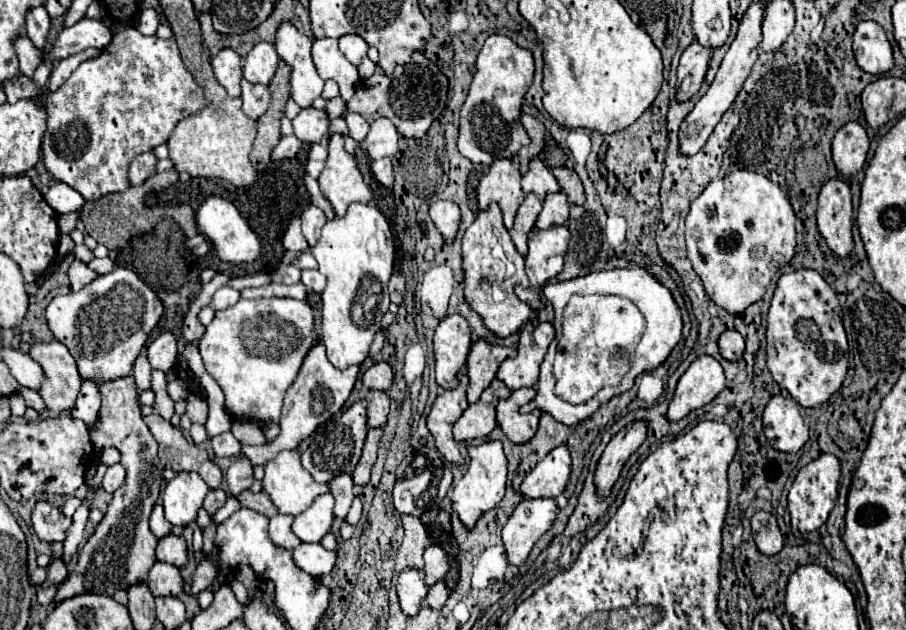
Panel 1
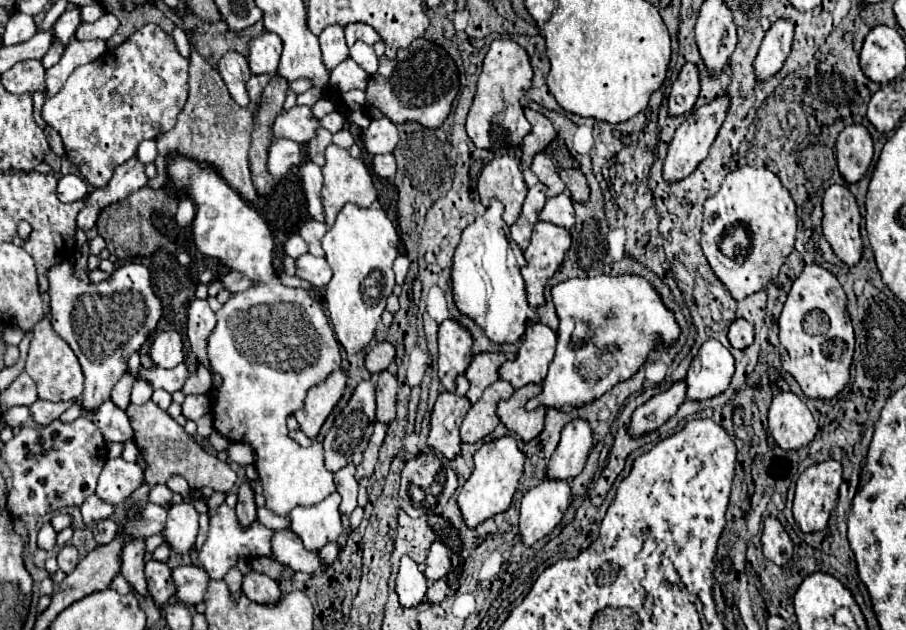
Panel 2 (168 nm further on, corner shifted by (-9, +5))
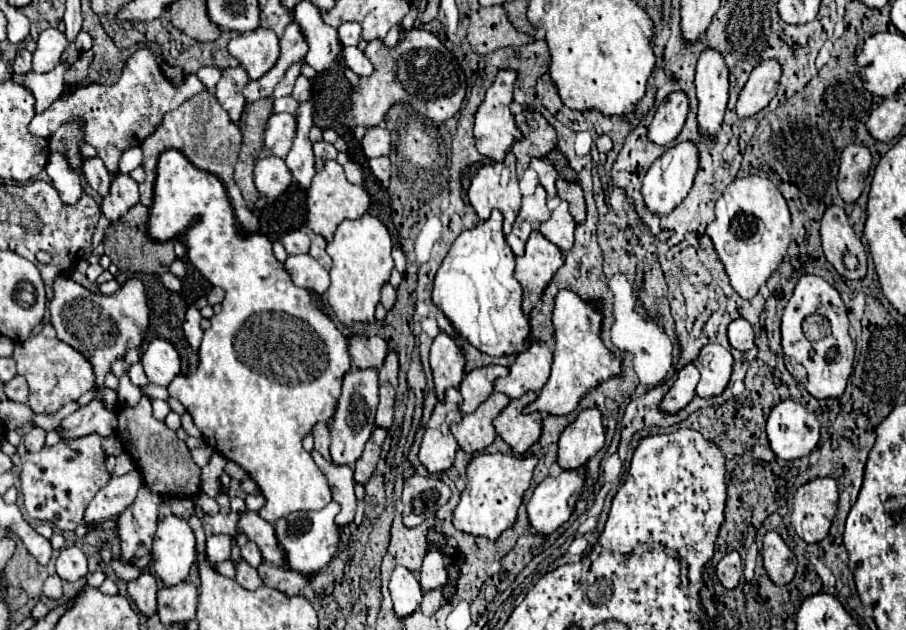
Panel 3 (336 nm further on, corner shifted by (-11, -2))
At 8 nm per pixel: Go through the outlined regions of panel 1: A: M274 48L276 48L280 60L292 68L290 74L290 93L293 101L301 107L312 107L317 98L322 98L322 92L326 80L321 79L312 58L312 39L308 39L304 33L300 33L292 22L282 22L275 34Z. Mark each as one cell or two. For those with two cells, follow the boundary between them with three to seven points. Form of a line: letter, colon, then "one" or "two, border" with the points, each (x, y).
A: one

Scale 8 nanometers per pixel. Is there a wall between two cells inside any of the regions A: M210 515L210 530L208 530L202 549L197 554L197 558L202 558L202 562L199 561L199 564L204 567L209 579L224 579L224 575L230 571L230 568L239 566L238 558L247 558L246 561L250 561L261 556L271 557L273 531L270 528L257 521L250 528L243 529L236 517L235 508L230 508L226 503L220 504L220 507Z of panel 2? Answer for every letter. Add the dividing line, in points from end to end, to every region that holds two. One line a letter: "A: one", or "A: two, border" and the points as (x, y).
A: one

